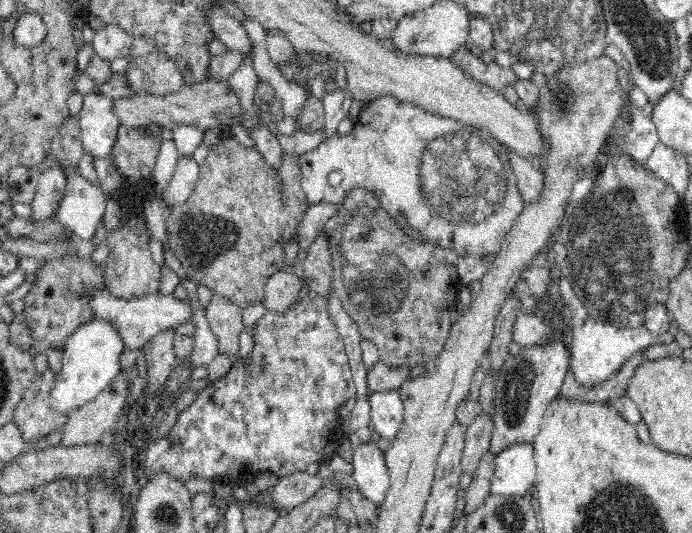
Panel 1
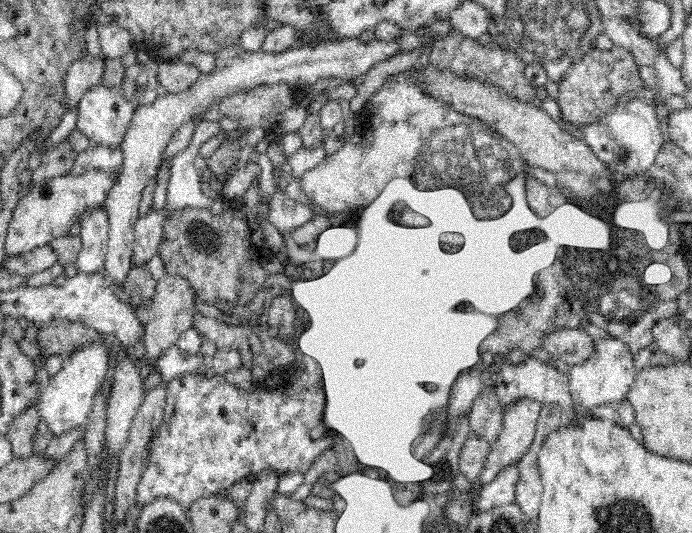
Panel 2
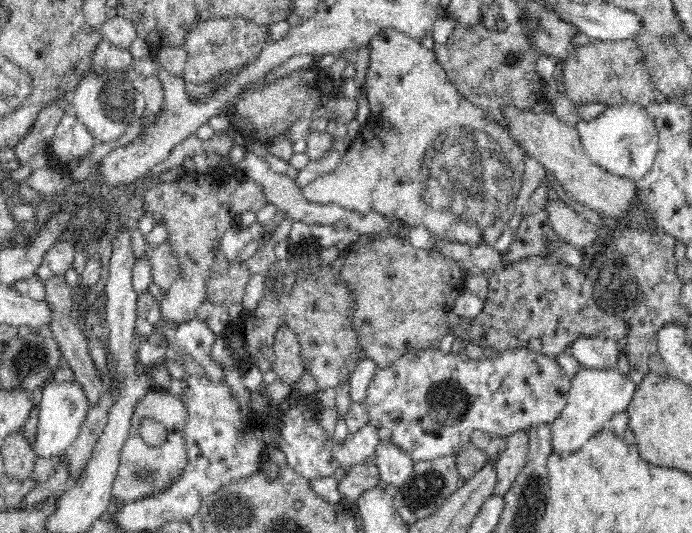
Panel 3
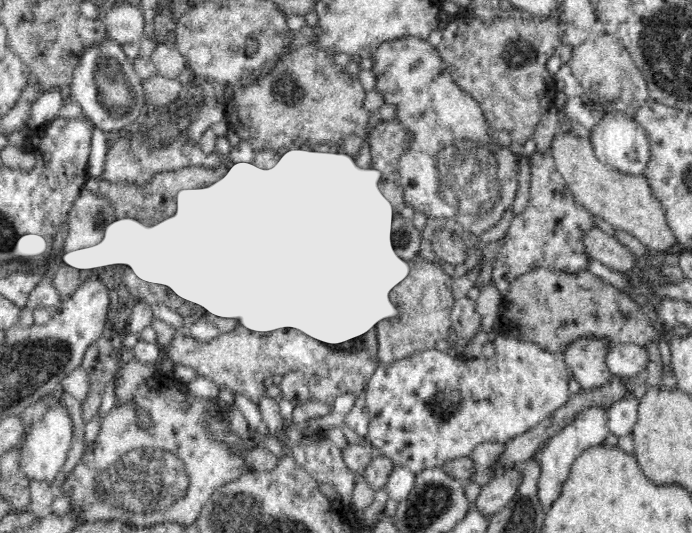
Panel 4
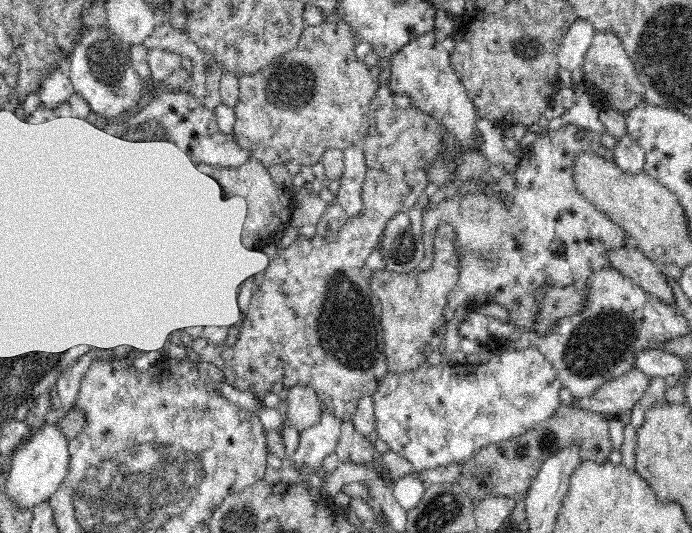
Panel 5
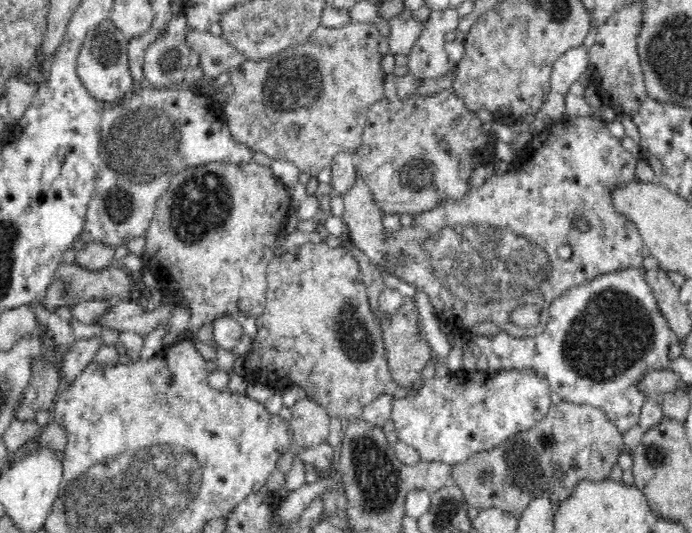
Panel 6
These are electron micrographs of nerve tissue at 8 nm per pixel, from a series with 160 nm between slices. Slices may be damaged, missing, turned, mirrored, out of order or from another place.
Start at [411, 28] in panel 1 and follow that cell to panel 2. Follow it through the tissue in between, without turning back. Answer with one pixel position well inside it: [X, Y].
[153, 124]

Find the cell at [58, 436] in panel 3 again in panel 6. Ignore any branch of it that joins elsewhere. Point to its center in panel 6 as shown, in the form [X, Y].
[28, 490]

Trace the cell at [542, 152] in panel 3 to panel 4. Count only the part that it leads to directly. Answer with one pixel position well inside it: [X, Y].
[624, 201]

